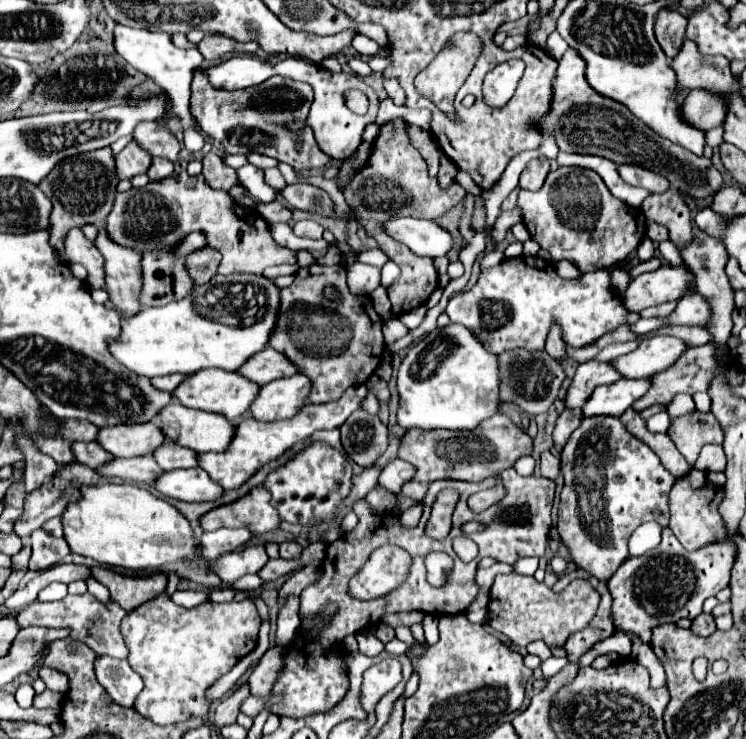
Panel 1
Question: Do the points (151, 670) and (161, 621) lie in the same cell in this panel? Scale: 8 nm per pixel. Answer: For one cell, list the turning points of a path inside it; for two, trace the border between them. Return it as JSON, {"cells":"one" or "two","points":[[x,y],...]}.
{"cells":"one","points":[[159,644]]}

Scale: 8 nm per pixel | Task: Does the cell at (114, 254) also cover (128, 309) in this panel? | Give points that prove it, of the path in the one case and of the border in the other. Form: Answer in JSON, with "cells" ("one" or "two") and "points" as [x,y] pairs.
{"cells":"one","points":[[122,282]]}

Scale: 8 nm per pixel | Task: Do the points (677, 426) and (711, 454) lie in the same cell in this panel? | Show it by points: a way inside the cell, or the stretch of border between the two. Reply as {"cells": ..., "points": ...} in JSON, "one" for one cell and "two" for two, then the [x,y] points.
{"cells":"two","points":[[695,466],[699,454],[701,453],[701,450],[706,445],[723,445]]}

